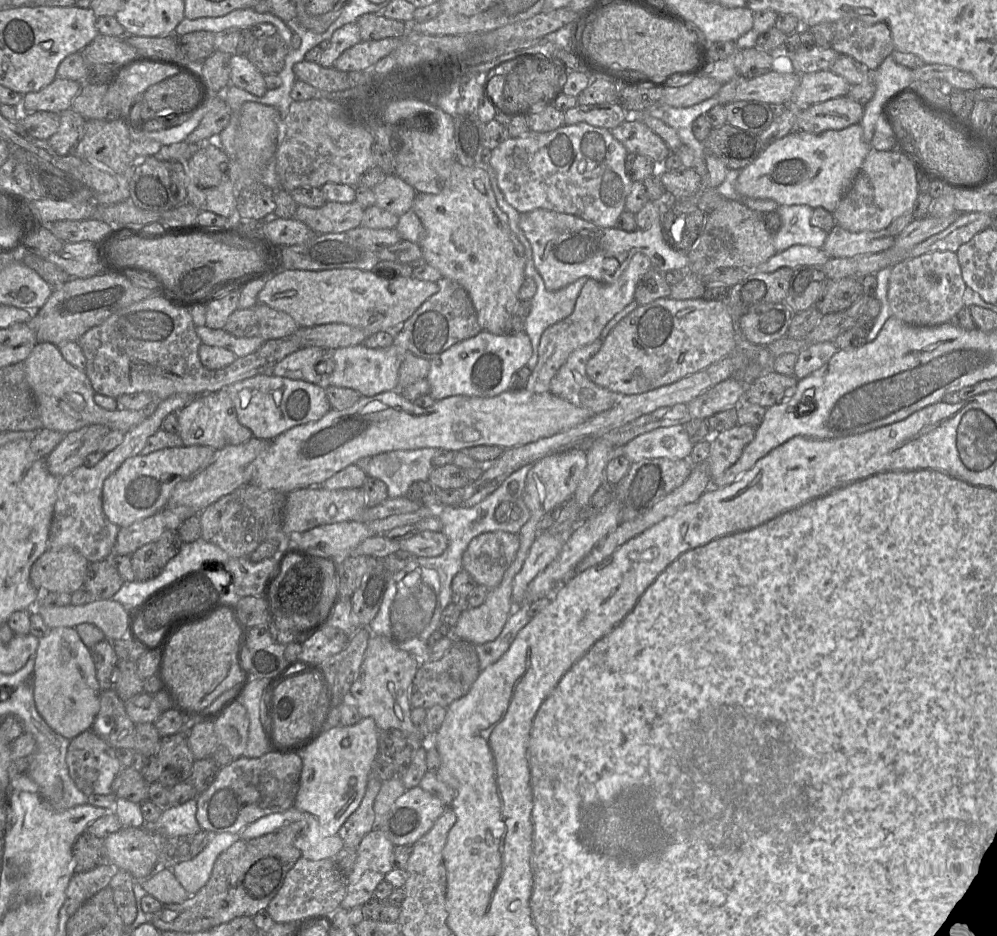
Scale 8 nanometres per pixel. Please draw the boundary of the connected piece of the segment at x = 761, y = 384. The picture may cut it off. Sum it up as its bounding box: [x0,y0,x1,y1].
[745,372,798,408]

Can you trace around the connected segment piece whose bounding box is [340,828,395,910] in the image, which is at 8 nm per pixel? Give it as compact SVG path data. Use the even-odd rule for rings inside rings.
M374 828L360 842L354 866L347 878L347 892L340 907L350 910L365 905L388 872L393 869L395 845L379 828Z

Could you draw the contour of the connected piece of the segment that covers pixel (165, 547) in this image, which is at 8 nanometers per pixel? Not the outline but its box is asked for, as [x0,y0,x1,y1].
[130,530,182,581]

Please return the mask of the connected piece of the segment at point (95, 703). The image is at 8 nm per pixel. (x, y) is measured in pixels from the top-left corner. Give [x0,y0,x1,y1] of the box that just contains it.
[34,627,101,740]

